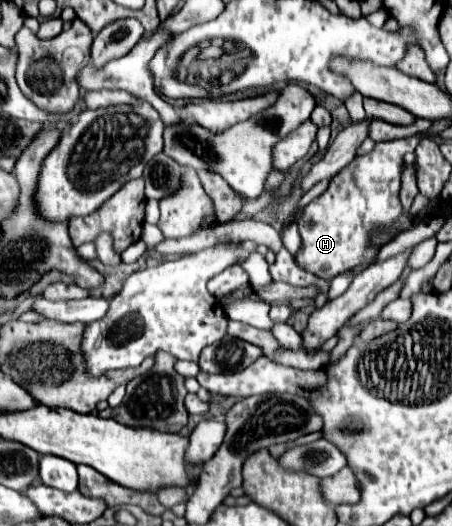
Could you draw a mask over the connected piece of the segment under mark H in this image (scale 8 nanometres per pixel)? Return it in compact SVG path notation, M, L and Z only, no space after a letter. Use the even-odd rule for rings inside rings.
M417 133L407 139L377 143L369 155L355 157L345 169L341 169L341 173L333 177L329 189L305 207L299 219L303 247L295 257L305 271L311 271L325 279L333 279L335 275L357 265L367 265L379 251L369 241L369 233L373 227L383 227L395 233L397 229L411 229L421 219L427 201L415 201L411 211L403 213L399 187L403 155L413 153L423 137L425 133Z

